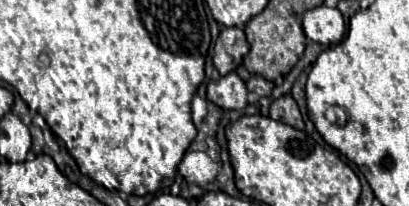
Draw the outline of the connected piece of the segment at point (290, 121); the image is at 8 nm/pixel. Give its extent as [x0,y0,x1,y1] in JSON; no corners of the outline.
[270,96,304,130]

